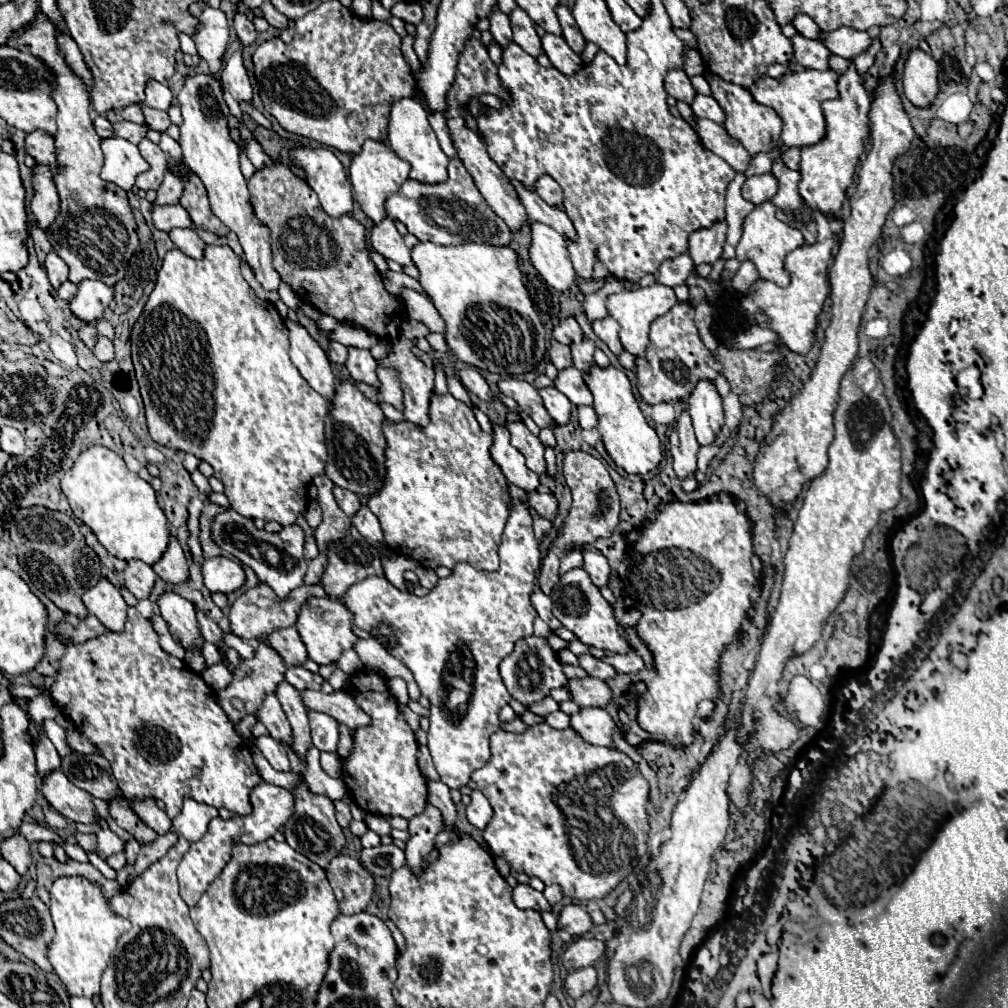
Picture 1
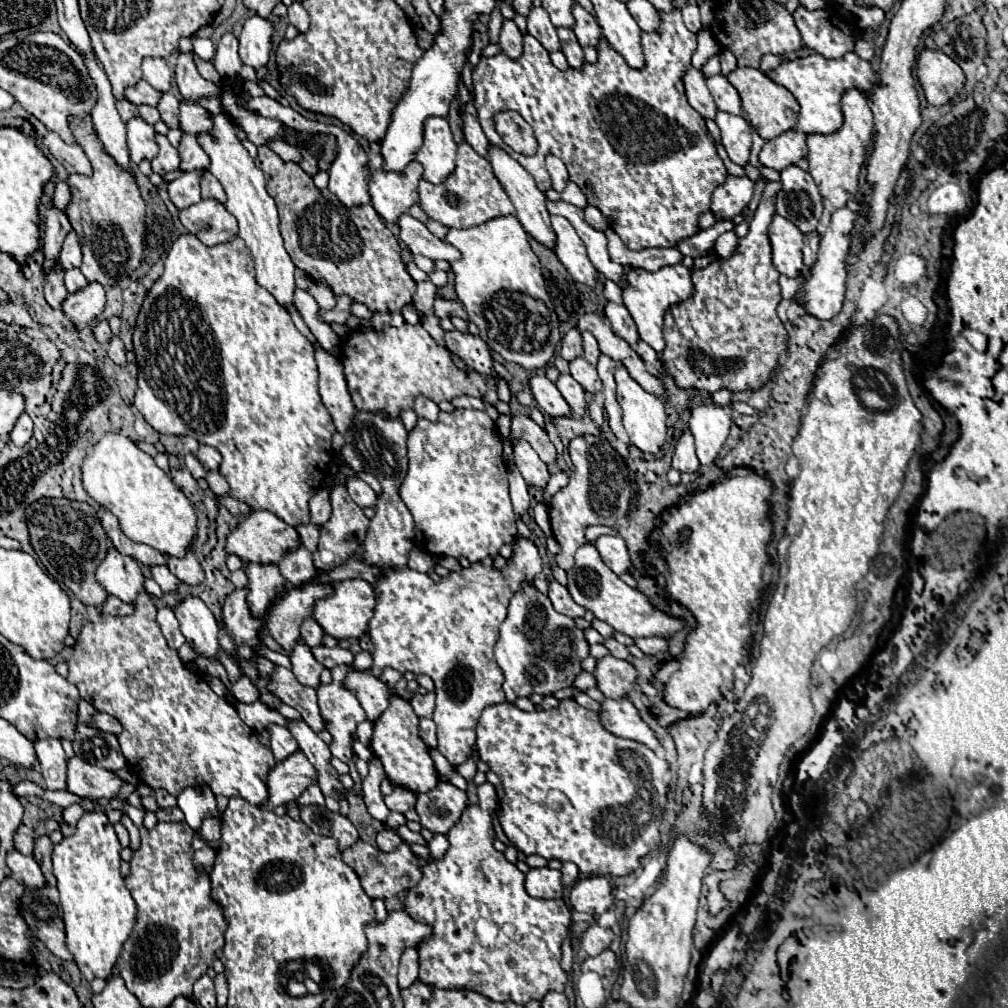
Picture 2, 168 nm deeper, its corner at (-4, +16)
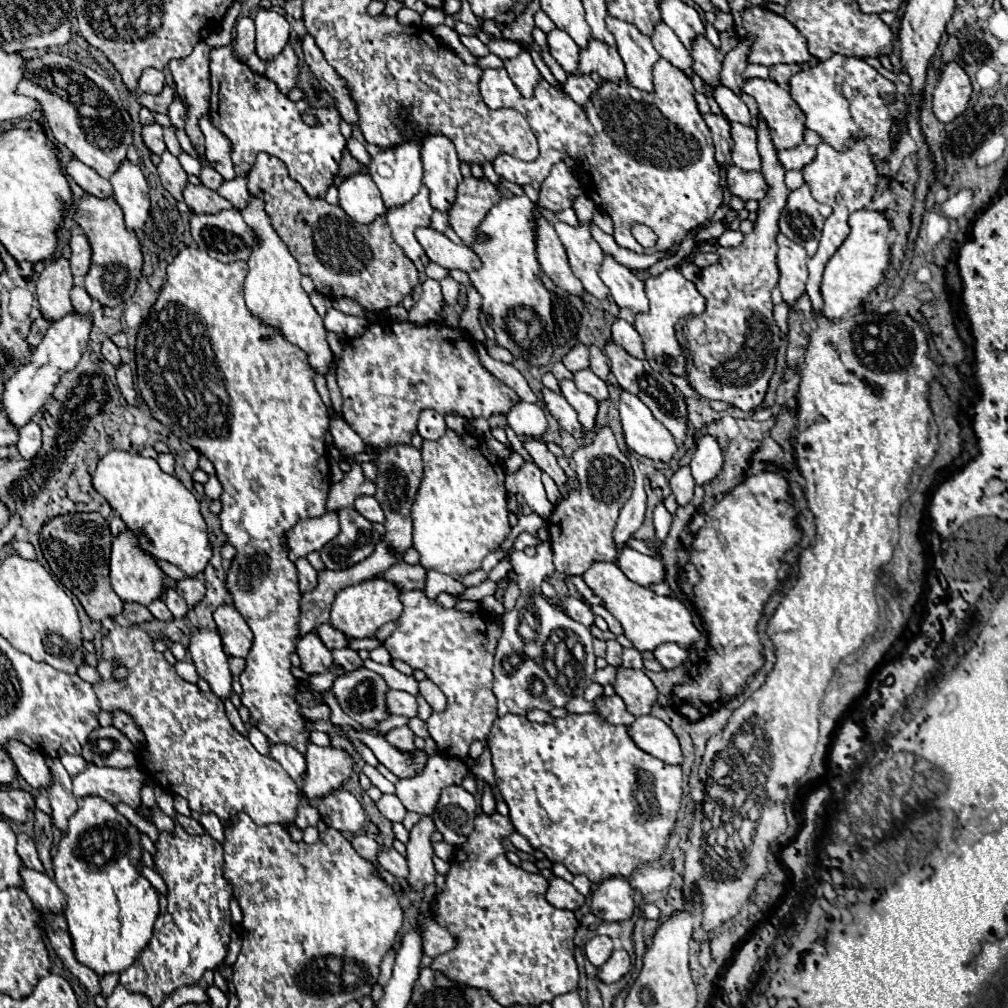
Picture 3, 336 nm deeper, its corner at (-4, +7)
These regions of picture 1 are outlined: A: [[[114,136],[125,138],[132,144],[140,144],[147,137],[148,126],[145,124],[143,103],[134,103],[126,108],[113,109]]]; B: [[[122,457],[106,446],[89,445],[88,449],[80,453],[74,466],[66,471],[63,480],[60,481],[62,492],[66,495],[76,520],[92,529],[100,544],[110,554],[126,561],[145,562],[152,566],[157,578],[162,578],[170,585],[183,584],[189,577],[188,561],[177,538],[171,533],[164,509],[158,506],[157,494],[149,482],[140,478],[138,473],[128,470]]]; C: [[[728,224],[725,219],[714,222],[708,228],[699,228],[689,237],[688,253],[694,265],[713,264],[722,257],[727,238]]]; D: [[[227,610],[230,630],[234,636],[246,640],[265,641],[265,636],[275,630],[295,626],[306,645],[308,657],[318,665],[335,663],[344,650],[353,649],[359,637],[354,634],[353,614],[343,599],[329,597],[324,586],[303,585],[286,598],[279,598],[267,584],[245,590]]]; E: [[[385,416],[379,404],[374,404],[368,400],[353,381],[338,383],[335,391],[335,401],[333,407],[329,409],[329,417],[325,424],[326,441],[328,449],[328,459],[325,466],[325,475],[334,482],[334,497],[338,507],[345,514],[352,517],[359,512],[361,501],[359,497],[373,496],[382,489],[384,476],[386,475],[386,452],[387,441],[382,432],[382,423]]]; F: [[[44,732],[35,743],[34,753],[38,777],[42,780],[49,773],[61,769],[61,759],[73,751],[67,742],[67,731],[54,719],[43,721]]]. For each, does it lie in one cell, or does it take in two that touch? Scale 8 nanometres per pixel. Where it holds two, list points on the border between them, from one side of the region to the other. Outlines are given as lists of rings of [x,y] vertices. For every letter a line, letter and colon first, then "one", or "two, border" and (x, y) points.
A: two, border (114, 121), (125, 119), (144, 124)
B: two, border (172, 534), (169, 537), (165, 551), (152, 566)
C: one
D: two, border (329, 597), (313, 596), (310, 598), (300, 608), (295, 625)
E: two, border (335, 486), (339, 485), (349, 489), (358, 497)
F: two, border (44, 732), (53, 745), (61, 758)

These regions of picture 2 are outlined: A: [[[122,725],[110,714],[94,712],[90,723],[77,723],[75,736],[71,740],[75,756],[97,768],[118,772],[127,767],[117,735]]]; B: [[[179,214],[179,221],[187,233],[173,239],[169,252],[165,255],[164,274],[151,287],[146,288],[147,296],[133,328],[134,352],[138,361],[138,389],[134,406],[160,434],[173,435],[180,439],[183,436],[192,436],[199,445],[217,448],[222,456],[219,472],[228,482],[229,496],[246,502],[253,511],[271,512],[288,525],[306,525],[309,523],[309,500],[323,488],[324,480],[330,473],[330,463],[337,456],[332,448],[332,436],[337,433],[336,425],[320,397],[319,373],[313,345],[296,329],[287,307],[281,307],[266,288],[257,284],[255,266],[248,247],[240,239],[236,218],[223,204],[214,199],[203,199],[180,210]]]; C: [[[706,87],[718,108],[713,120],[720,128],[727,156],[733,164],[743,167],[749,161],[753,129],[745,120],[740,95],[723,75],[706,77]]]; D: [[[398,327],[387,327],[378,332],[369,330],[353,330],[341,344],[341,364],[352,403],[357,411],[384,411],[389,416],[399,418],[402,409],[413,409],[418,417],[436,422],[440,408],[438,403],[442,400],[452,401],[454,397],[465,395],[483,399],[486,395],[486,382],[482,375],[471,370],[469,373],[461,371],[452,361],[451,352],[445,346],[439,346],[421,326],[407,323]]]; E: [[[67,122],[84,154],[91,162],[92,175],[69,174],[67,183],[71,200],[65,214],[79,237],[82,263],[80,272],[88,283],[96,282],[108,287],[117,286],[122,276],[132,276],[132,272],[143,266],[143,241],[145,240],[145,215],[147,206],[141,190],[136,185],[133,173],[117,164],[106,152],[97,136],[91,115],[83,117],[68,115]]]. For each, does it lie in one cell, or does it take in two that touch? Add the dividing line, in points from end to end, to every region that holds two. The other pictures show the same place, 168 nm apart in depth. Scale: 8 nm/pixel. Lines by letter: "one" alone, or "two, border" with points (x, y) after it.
A: two, border (88, 725), (102, 730), (116, 735)
B: two, border (187, 233), (193, 233), (205, 245), (209, 246), (229, 241), (238, 235)
C: two, border (718, 110), (731, 113), (743, 116)
D: two, border (437, 404), (425, 395), (419, 394), (412, 403), (413, 408)
E: one

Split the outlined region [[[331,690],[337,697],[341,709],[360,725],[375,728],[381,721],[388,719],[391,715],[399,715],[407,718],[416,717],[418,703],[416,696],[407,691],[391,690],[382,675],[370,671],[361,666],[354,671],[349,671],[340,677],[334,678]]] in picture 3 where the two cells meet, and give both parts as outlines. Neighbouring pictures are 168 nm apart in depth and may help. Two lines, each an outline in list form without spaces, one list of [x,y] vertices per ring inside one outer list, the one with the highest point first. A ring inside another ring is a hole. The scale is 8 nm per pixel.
[[[361,666],[334,678],[331,690],[341,709],[360,725],[375,728],[391,716],[386,694],[391,688],[382,675]]]
[[[391,690],[386,694],[387,709],[391,715],[399,715],[407,718],[416,717],[418,703],[416,696],[407,691]]]

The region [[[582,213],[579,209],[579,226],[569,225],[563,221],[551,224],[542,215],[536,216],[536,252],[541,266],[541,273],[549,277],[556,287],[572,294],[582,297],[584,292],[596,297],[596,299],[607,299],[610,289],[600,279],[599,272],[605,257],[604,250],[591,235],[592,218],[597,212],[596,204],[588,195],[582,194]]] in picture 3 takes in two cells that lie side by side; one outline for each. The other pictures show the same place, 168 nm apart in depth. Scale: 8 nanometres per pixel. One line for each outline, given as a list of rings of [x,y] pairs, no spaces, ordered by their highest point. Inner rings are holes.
[[[582,194],[579,202],[582,201],[582,213],[579,209],[580,224],[579,226],[569,225],[569,223],[563,223],[563,221],[556,221],[553,223],[554,230],[556,231],[560,242],[564,245],[566,254],[569,259],[570,268],[574,272],[574,275],[580,279],[580,282],[584,286],[585,292],[596,297],[596,299],[607,299],[610,295],[610,289],[606,287],[606,284],[600,279],[599,272],[605,257],[604,250],[598,242],[591,235],[591,225],[593,224],[592,218],[597,212],[596,204],[588,195]]]
[[[540,214],[535,221],[536,252],[541,273],[547,275],[556,287],[572,296],[582,297],[584,286],[570,268],[565,247],[560,242],[553,224]]]

